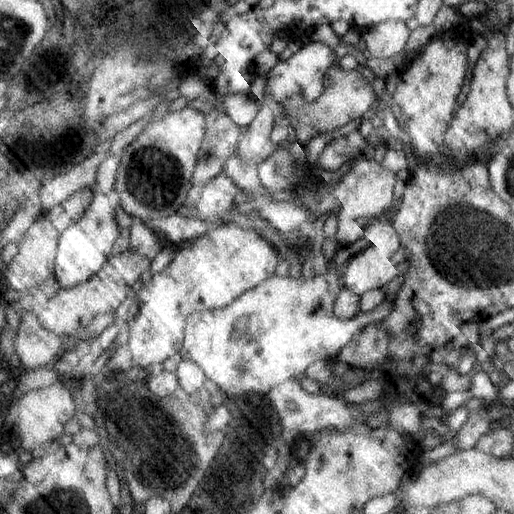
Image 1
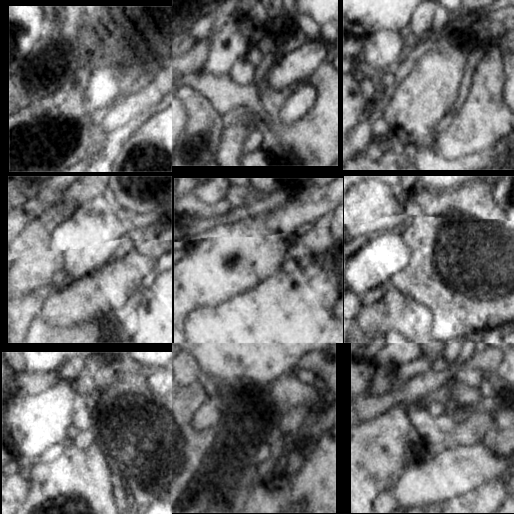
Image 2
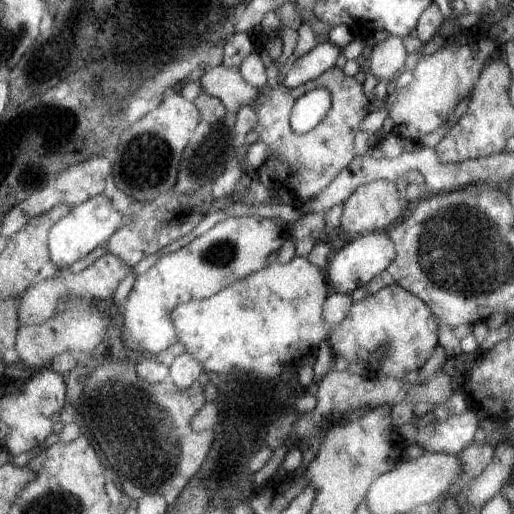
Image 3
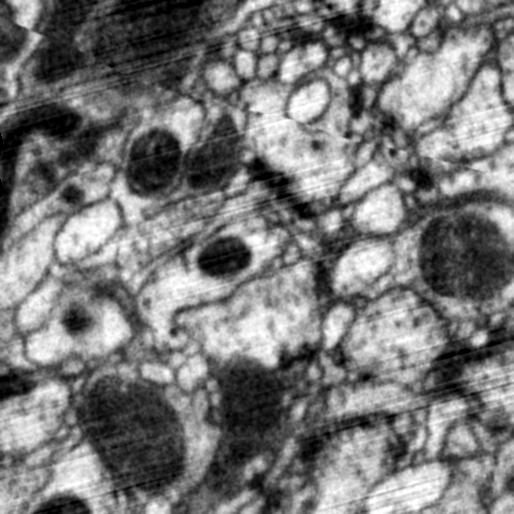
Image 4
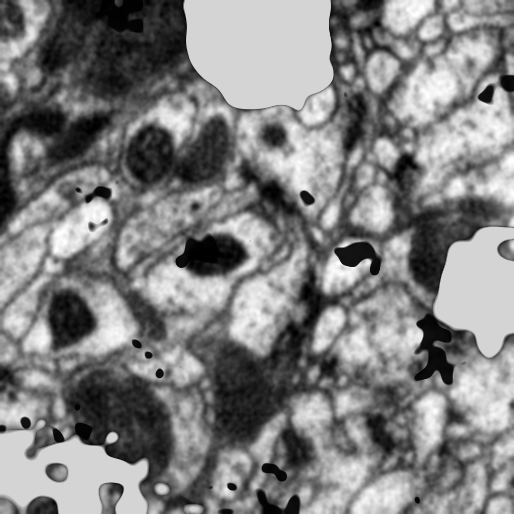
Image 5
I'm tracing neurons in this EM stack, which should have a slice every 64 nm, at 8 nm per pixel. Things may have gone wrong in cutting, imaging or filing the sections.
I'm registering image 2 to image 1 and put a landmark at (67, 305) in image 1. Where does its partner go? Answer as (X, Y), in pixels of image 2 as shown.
(76, 301)

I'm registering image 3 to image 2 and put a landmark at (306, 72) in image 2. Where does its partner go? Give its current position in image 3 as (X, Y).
(318, 77)

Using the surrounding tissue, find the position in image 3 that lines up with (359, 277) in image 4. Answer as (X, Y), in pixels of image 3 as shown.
(352, 274)

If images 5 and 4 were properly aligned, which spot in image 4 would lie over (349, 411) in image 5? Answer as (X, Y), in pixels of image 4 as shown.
(356, 414)

